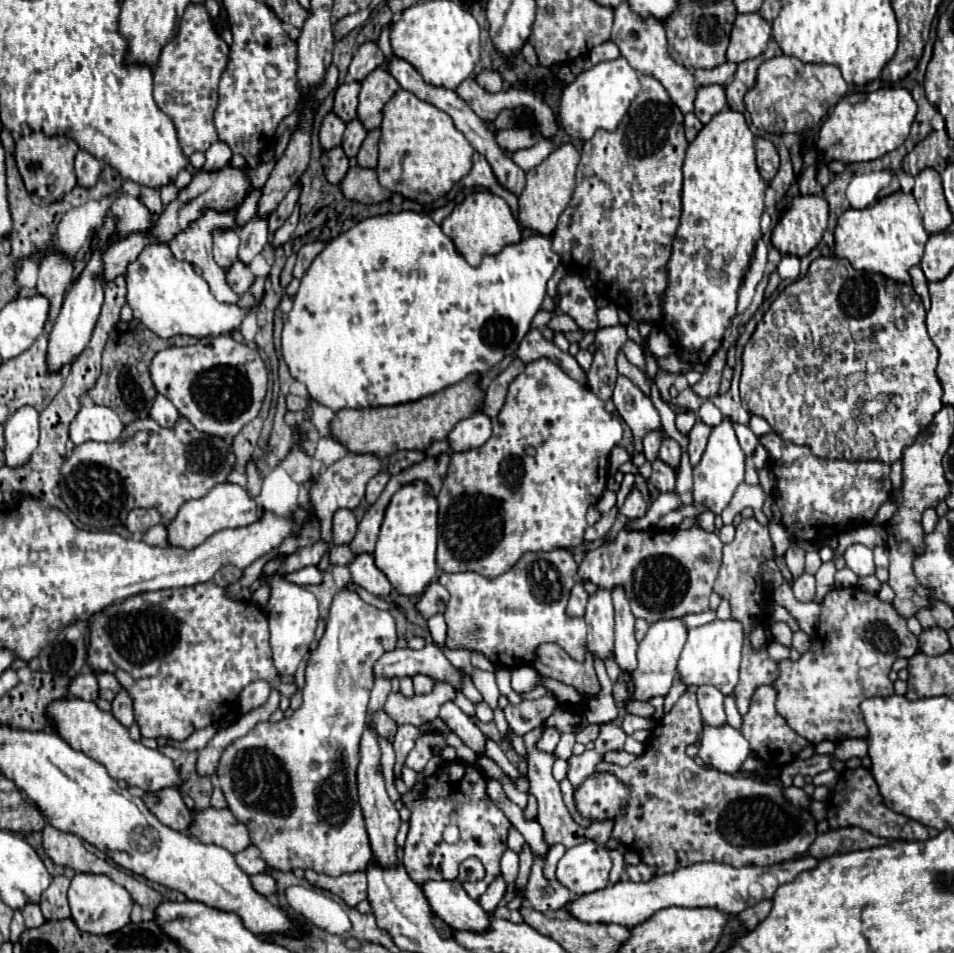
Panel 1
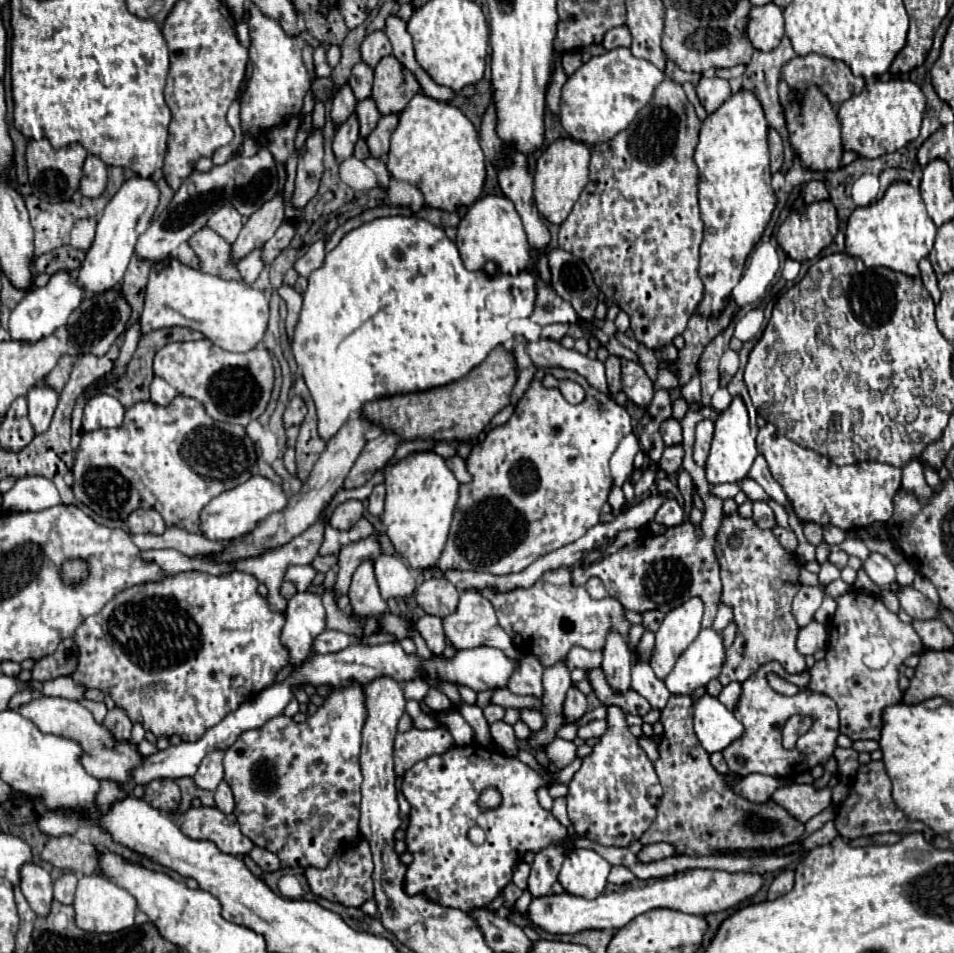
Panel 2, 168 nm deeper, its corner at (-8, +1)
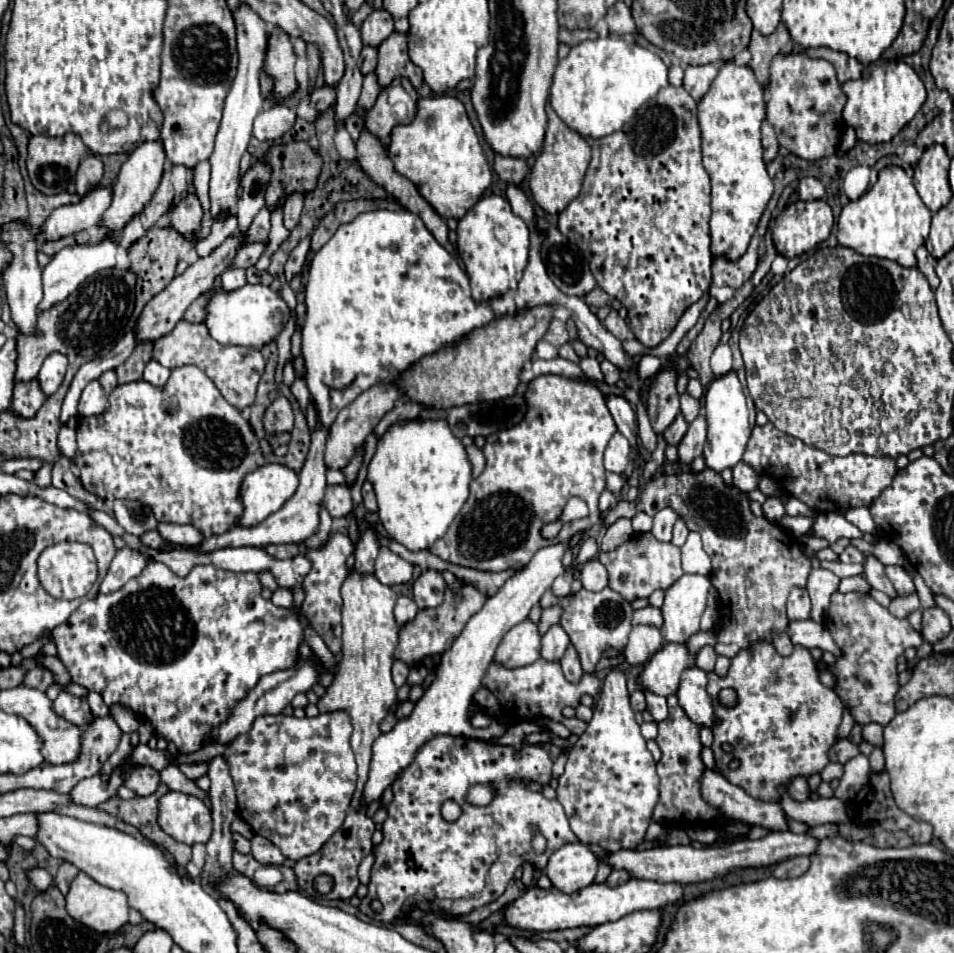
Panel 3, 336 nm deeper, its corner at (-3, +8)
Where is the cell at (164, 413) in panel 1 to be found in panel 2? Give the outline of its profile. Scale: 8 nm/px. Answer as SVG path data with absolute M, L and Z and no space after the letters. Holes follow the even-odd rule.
M159 376L153 378L153 382L151 382L151 402L161 404L161 406L167 406L175 396L177 396L177 390L173 386L169 386Z

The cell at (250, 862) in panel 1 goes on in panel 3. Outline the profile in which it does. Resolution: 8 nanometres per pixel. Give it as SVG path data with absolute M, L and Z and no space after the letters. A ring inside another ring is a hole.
M254 835L250 843L252 843L252 857L256 861L260 861L262 865L282 865L284 863L282 853L268 839L264 839L260 835Z

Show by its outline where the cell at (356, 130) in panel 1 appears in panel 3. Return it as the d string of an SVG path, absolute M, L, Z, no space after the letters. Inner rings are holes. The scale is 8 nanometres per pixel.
M366 75L364 77L364 85L362 85L362 95L360 95L360 101L358 101L358 107L366 113L374 107L376 99L378 99L378 93L380 93L380 87L378 87L378 81L376 81L376 75Z

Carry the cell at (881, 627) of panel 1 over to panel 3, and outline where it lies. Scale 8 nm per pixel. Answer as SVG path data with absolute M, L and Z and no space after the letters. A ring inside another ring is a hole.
M834 593L830 599L826 629L830 631L834 643L842 649L844 655L836 657L836 663L828 665L816 661L816 669L826 669L834 675L834 691L842 699L844 707L850 709L858 725L880 723L888 725L894 715L894 695L898 691L898 671L896 659L908 647L920 647L922 637L906 619L890 615L886 607L876 603L868 593Z

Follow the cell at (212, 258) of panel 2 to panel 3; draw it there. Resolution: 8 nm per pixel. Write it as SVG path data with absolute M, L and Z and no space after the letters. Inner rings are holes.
M186 197L186 205L182 205L182 209L178 209L178 213L174 213L174 229L192 243L192 247L196 247L196 243L200 241L200 229L202 229L202 221L204 221L204 209L202 203L198 201L198 197Z

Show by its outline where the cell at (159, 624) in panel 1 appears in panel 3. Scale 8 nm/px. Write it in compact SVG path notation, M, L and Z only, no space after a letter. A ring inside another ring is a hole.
M148 563L148 567L144 569L142 575L130 579L122 589L114 591L114 593L98 593L92 599L86 599L70 617L68 623L60 625L58 629L54 629L52 637L58 649L58 659L64 663L64 667L68 669L68 673L72 675L72 683L78 683L90 691L96 691L102 695L106 705L118 703L124 707L130 707L140 719L146 719L152 723L154 731L158 737L164 737L166 741L172 741L176 745L176 749L180 753L192 753L198 751L198 745L202 741L202 737L208 733L210 725L220 725L230 709L258 683L258 679L262 675L280 671L280 669L288 669L290 665L294 665L298 661L298 643L302 637L302 625L300 621L282 607L272 605L270 599L264 599L260 595L260 581L258 575L252 571L246 573L238 573L238 571L228 571L228 569L220 569L216 565L196 565L186 577L178 577L168 565L164 563Z

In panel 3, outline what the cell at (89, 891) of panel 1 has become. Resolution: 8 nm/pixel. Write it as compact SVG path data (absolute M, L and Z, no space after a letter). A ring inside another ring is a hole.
M80 871L70 883L70 893L66 895L66 911L70 913L70 917L94 931L112 933L128 923L128 897L122 891L114 891L110 887L96 883L92 877Z

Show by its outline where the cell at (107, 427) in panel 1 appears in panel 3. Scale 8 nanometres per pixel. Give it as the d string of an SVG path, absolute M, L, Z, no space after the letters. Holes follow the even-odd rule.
M90 381L90 385L86 385L86 389L80 395L78 413L82 417L90 417L90 415L102 415L106 409L108 409L108 395L104 393L98 381Z

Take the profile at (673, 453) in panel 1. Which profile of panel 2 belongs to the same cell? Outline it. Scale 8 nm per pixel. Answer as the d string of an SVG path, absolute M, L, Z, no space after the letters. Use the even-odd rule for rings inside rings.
M667 418L667 420L661 424L661 432L663 432L665 446L681 444L681 424L679 424L679 420Z

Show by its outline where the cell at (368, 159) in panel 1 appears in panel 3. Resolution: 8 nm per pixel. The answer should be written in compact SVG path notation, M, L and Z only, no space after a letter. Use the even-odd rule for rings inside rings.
M382 91L376 105L366 113L366 129L374 135L374 137L388 137L392 127L398 125L398 119L392 111L392 105L388 103L388 91Z

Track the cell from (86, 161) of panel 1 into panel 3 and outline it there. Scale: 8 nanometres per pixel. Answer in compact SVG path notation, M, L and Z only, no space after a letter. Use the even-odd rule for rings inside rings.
M88 155L86 159L82 159L80 167L78 167L78 173L76 173L78 195L86 195L88 191L92 191L100 183L102 175L104 175L104 167L102 167L100 157Z

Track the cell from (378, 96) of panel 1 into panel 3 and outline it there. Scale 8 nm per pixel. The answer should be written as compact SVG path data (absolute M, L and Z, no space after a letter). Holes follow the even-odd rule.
M392 33L380 47L378 47L378 67L376 77L380 89L386 89L396 79L408 79L414 89L422 85L422 71L410 61L406 49L406 37Z

